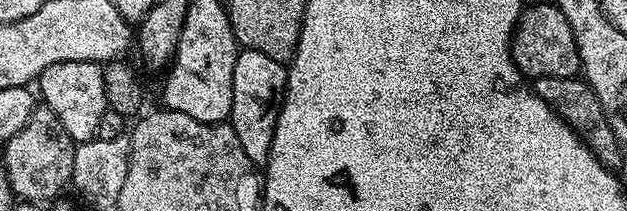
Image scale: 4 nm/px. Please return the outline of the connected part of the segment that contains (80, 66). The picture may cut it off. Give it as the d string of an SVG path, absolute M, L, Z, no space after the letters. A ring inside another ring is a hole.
M67 60L54 66L46 66L46 70L42 70L38 78L39 84L39 99L47 108L54 110L54 114L58 114L58 122L66 126L66 134L70 134L72 140L83 142L95 137L98 122L108 108L104 69L97 61Z

